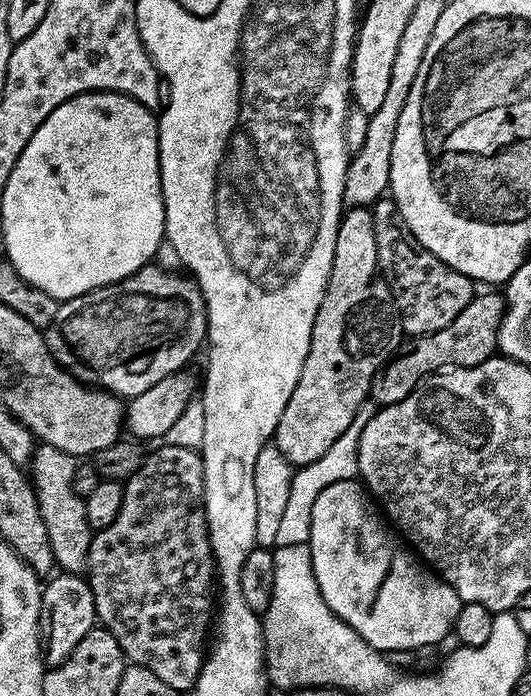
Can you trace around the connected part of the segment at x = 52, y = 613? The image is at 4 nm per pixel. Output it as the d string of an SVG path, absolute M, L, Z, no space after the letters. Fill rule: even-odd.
M61 571L59 575L53 575L43 585L44 593L40 611L40 654L44 657L45 665L48 666L66 662L66 658L74 654L74 646L78 646L78 642L82 642L82 638L86 638L86 634L90 634L90 630L98 624L94 594L87 579L83 575L65 571Z

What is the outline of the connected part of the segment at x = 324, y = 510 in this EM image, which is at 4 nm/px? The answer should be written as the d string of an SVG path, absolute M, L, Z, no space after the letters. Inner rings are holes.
M359 479L339 480L318 494L310 518L307 546L312 555L314 578L326 606L377 652L410 650L428 644L436 646L447 632L449 635L455 629L462 603L460 596L431 568L410 554Z

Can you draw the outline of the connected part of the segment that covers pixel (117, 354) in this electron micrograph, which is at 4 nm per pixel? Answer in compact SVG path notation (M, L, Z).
M159 266L139 268L133 276L96 288L72 300L63 301L54 314L54 322L44 332L44 341L56 363L77 380L121 398L131 398L150 390L154 382L162 382L170 374L181 371L196 351L201 351L208 335L206 302L191 275Z

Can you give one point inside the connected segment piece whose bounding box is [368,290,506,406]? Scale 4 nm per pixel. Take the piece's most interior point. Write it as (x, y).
(470, 340)

